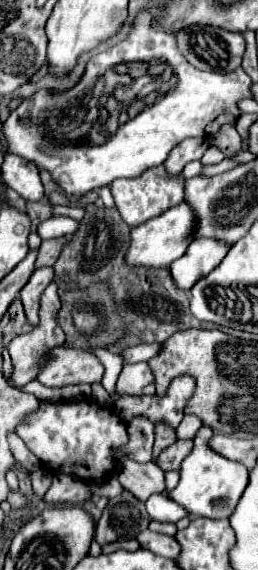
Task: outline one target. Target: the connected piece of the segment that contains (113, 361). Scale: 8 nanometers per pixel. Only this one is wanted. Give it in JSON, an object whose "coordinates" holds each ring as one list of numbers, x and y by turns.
{"coordinates":[[91,348,92,352,98,357,105,368,102,385,106,391,112,395,115,392,115,384,118,376,123,368,123,360,121,356,114,352,103,348]]}

